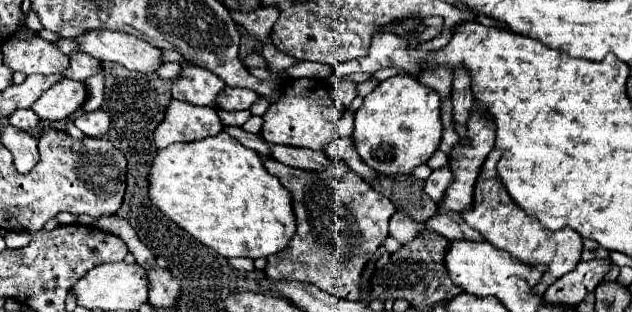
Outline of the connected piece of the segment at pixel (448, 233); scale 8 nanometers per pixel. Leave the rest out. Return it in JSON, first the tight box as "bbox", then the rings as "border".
{"bbox":[426,213,484,241],"border":[[[446,213],[446,215],[434,215],[426,221],[430,231],[436,231],[444,235],[446,239],[468,239],[468,241],[484,241],[484,237],[468,227],[468,223],[460,217],[460,213]]]}

